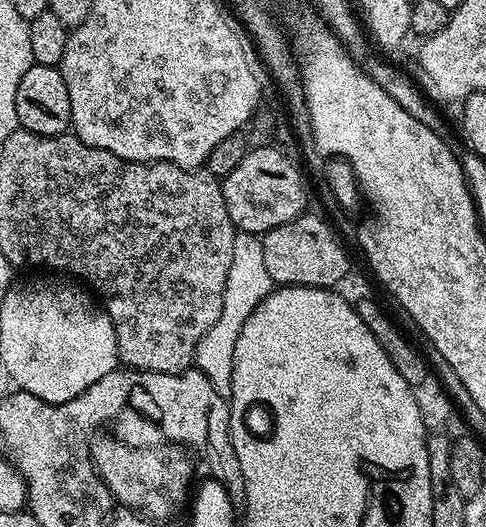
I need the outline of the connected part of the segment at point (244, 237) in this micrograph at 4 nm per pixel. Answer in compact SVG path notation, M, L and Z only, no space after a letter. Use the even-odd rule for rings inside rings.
M237 232L233 239L231 268L224 285L224 298L220 317L216 324L208 329L208 333L200 339L194 350L194 365L212 382L212 387L221 396L229 398L232 383L232 359L235 357L236 338L240 335L244 321L256 307L273 290L274 284L264 266L264 251L261 236Z

